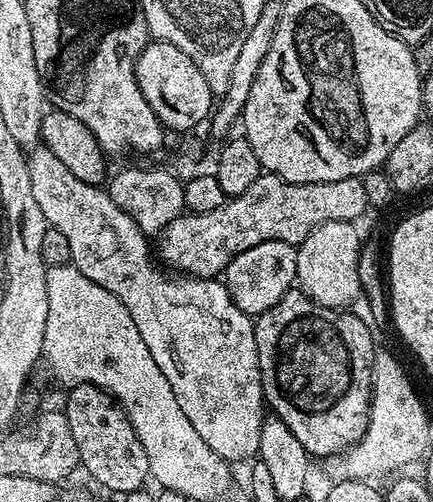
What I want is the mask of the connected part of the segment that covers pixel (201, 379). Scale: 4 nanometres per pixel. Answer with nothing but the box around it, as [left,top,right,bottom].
[28,145,266,461]

